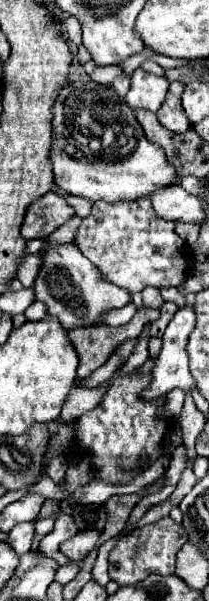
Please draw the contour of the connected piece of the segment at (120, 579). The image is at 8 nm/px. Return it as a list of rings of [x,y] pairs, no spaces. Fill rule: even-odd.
[[[167,515],[151,525],[141,527],[141,531],[137,531],[137,539],[139,539],[137,549],[129,549],[127,539],[125,539],[125,541],[117,541],[117,545],[109,553],[109,577],[113,581],[117,581],[119,585],[139,583],[139,581],[147,579],[151,573],[173,575],[175,573],[175,557],[177,557],[179,549],[187,543],[189,537],[187,537],[187,531],[183,529],[183,525],[171,521],[171,517]]]

